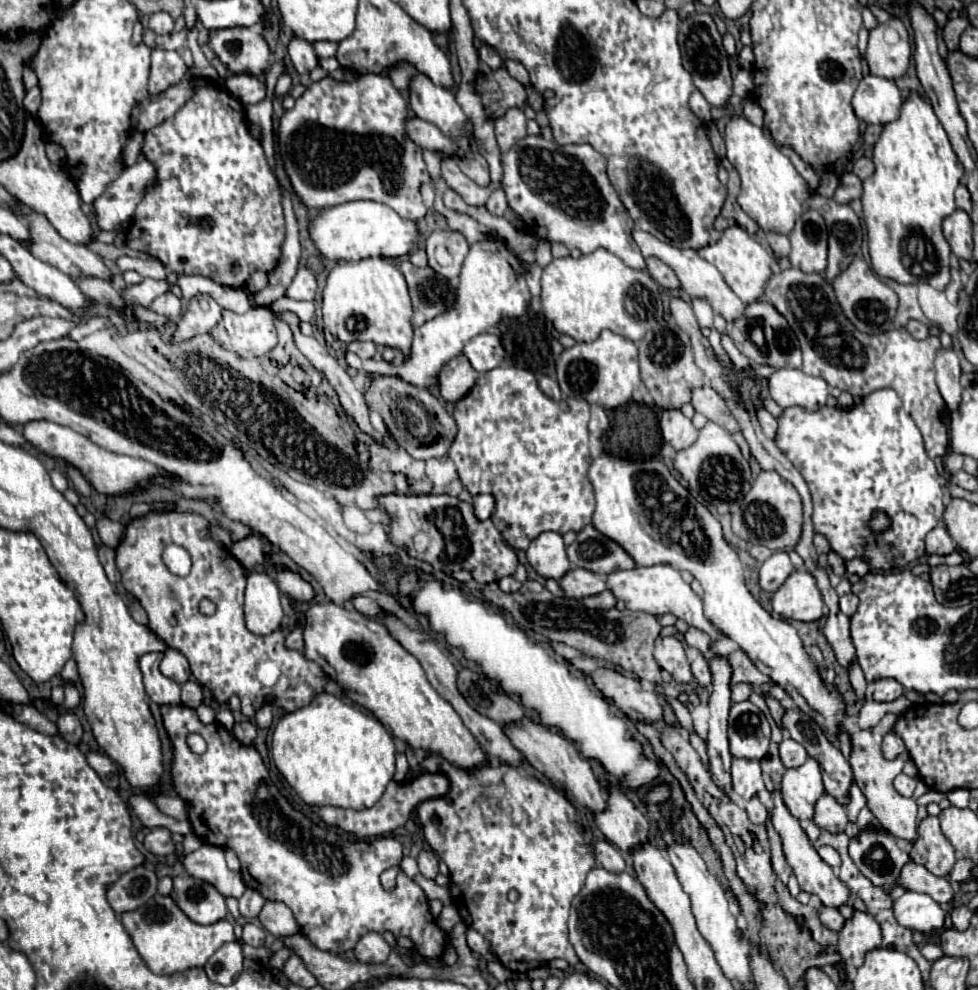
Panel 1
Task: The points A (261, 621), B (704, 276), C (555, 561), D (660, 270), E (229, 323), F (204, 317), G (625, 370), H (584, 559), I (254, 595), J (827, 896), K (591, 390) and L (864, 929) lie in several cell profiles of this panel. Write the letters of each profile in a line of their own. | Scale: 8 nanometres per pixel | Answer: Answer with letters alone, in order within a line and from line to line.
A I
B
C
D
E
F
G K
H
J
L

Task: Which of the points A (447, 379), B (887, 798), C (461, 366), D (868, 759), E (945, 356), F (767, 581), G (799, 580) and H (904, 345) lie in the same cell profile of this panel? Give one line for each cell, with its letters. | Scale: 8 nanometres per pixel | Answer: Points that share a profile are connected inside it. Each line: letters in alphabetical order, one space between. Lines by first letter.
A C
B D
E
F
G
H

